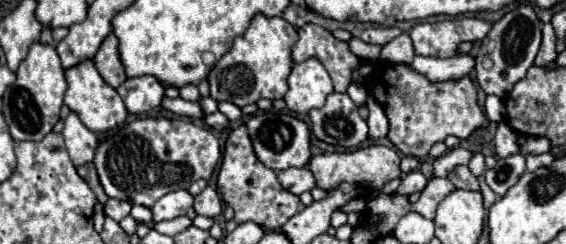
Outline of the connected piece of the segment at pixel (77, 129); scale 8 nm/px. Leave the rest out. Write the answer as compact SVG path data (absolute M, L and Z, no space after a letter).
M70 113L64 121L64 131L62 131L64 139L66 139L66 149L70 153L70 159L76 167L86 165L94 159L96 153L96 145L98 145L98 137L96 133L92 133L80 119L76 113Z

